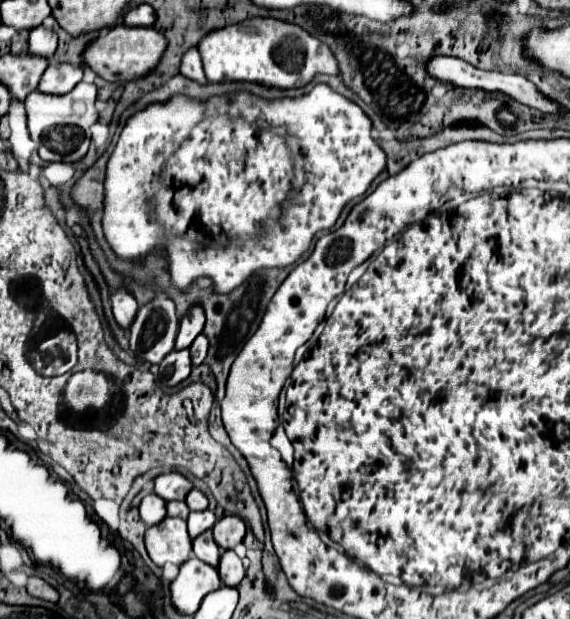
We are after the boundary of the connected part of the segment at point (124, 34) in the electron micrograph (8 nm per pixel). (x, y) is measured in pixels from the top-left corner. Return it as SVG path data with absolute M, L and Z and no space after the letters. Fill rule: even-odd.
M118 24L108 28L104 34L96 36L92 42L88 42L88 46L82 52L82 58L84 66L92 68L100 78L108 82L124 82L148 74L160 60L164 48L166 48L166 38L158 34L154 28Z

